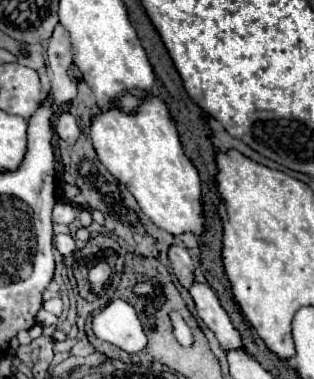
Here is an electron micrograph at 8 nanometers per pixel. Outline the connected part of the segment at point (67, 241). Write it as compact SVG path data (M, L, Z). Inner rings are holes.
M55 235L55 247L57 251L63 256L69 256L73 254L73 249L75 249L75 241L71 235Z

